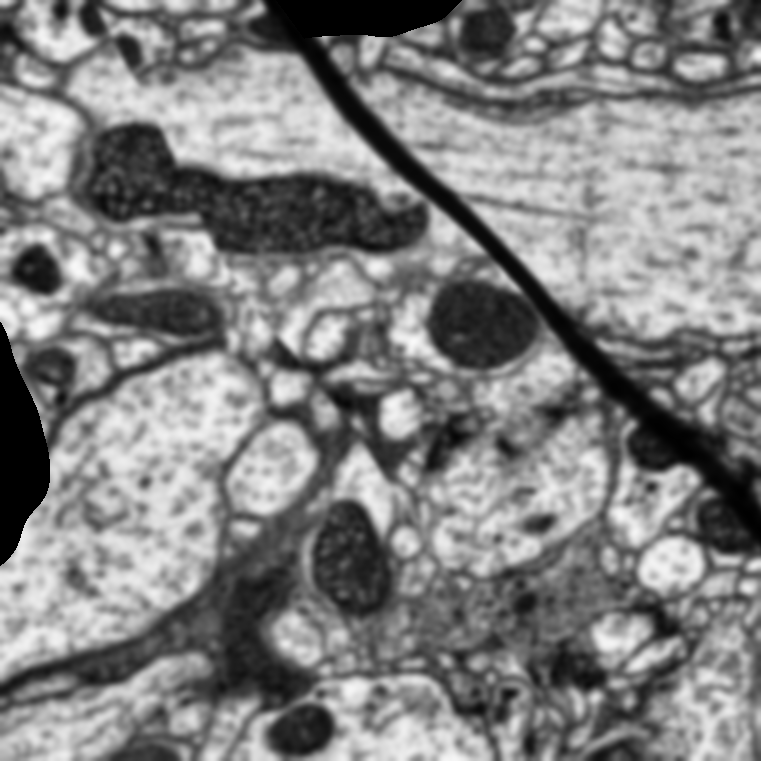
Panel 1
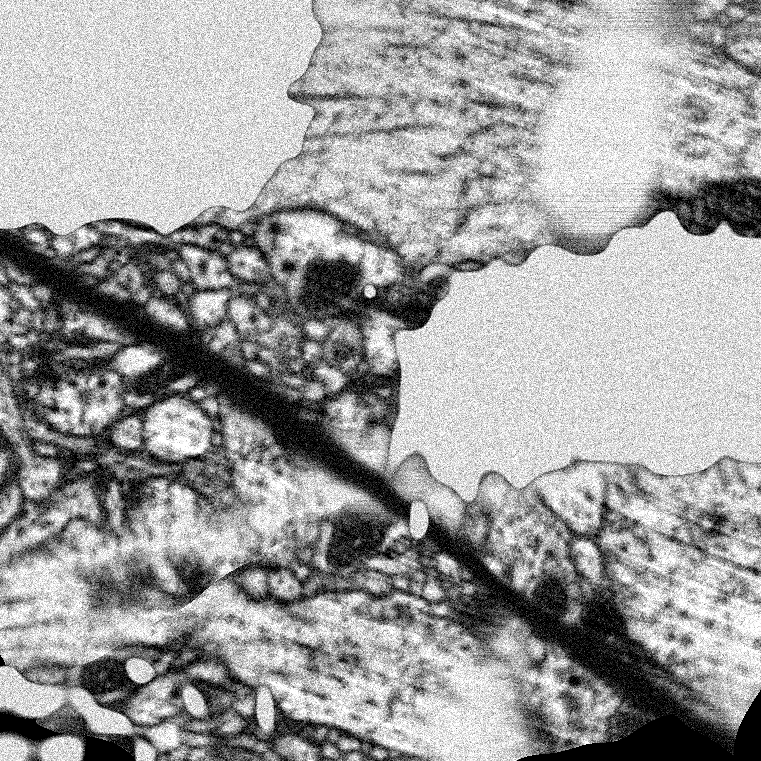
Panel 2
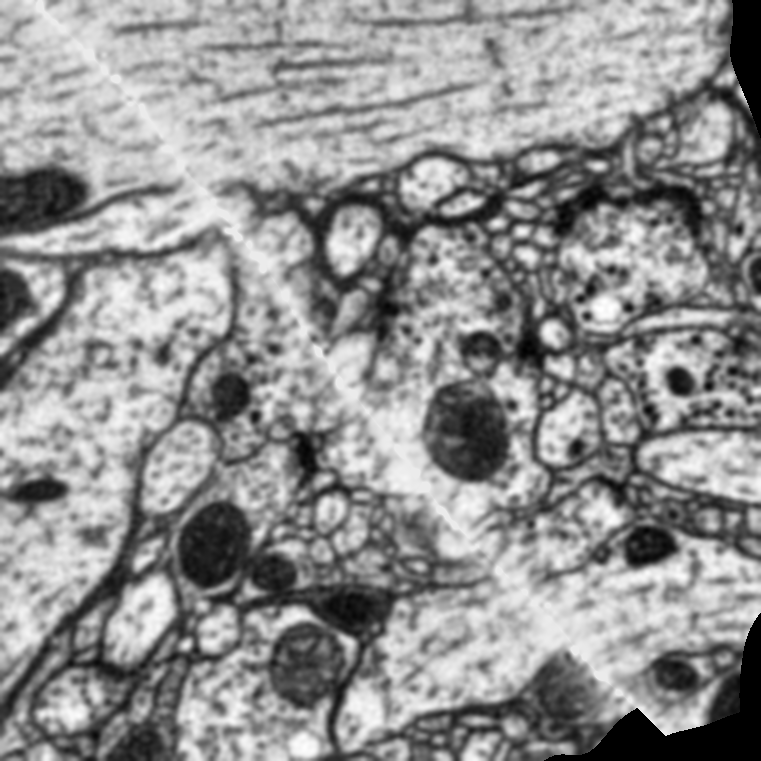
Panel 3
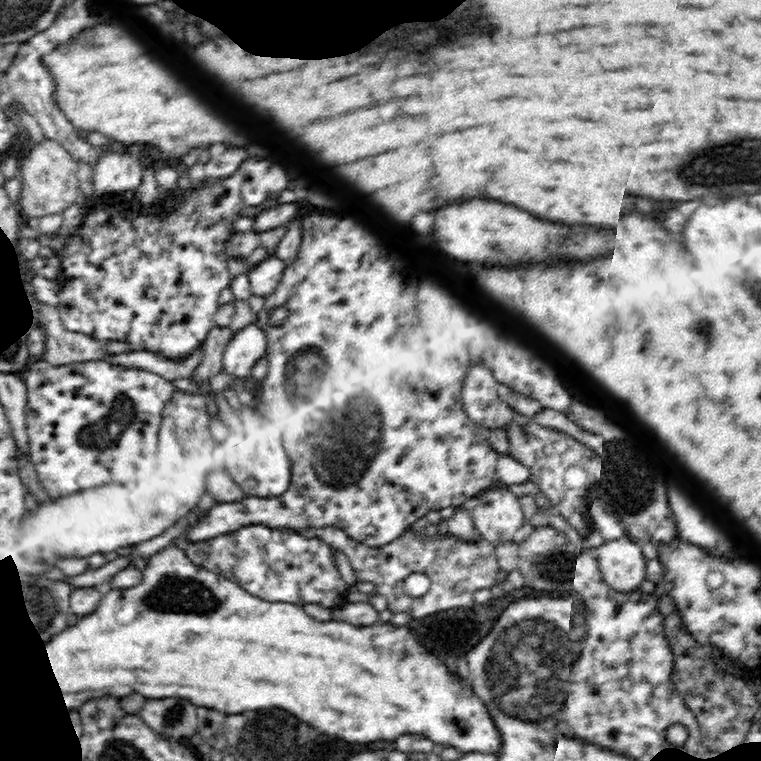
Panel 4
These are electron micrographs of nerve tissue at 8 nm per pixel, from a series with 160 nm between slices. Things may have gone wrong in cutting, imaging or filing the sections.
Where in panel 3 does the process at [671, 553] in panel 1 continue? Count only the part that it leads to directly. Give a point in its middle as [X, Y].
[569, 433]

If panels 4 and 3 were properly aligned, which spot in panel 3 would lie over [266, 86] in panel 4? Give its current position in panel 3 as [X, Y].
[425, 14]

